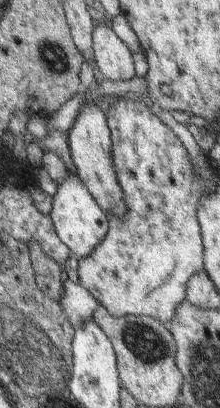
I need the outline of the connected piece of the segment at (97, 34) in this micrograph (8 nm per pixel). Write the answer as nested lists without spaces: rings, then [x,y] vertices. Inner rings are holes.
[[[102,23],[95,24],[91,32],[94,63],[101,77],[112,82],[123,83],[135,75],[131,53],[115,37],[115,33]]]

